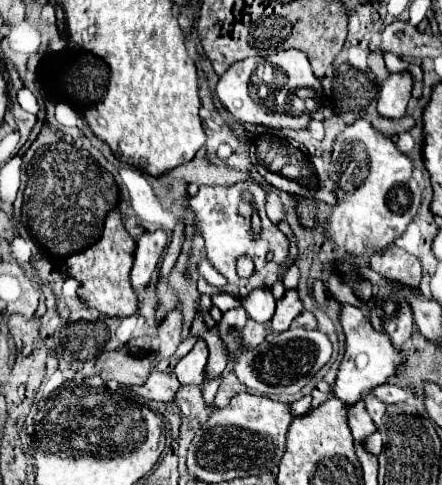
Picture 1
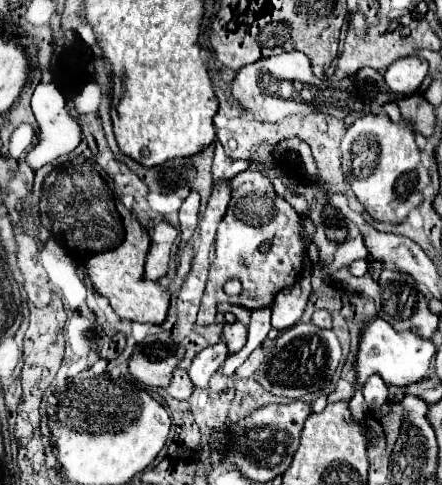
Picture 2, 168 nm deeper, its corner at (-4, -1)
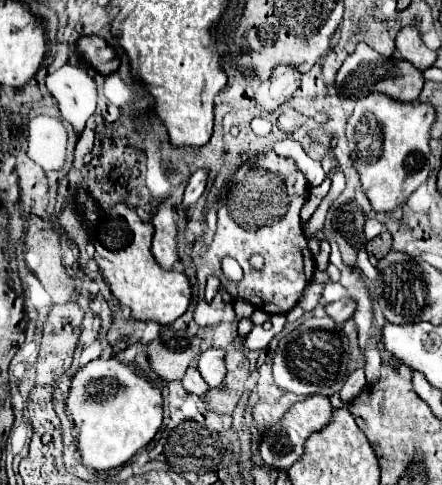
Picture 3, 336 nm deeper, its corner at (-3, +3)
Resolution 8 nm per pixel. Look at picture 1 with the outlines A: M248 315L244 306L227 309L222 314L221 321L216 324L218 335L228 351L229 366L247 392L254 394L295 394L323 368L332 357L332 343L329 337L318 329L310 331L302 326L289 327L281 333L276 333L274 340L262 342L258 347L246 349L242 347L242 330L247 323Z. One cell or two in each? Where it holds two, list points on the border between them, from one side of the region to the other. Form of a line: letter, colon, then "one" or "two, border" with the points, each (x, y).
A: one

